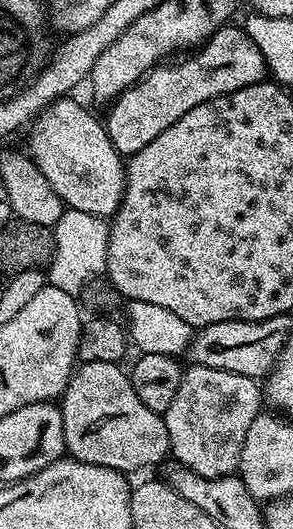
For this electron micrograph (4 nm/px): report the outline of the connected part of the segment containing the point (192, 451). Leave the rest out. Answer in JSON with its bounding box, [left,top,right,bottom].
[162,364,261,478]

